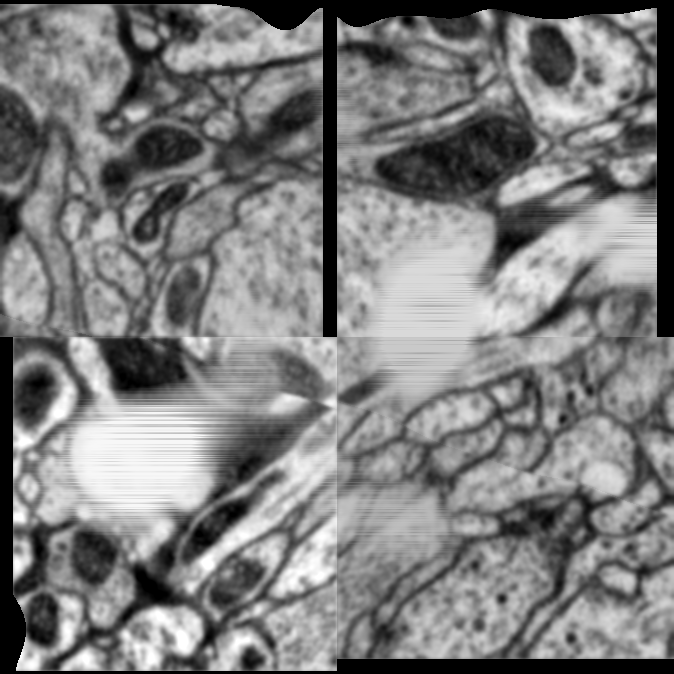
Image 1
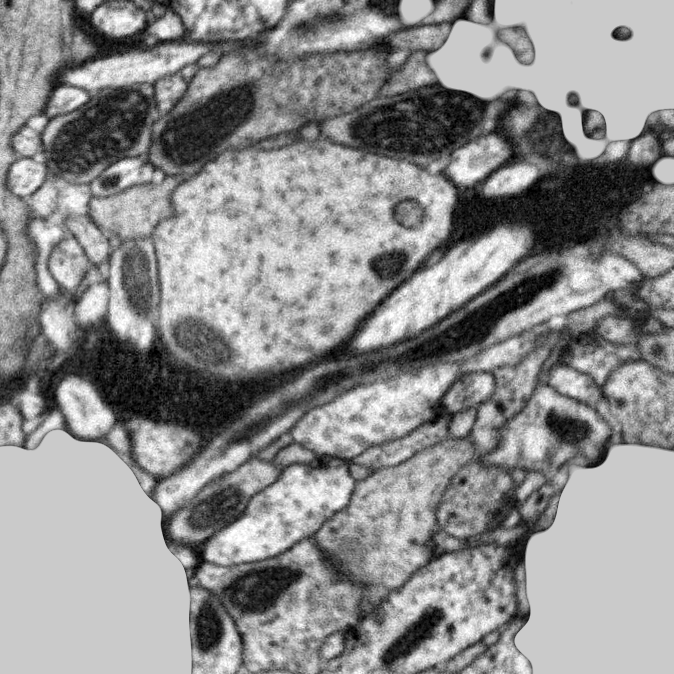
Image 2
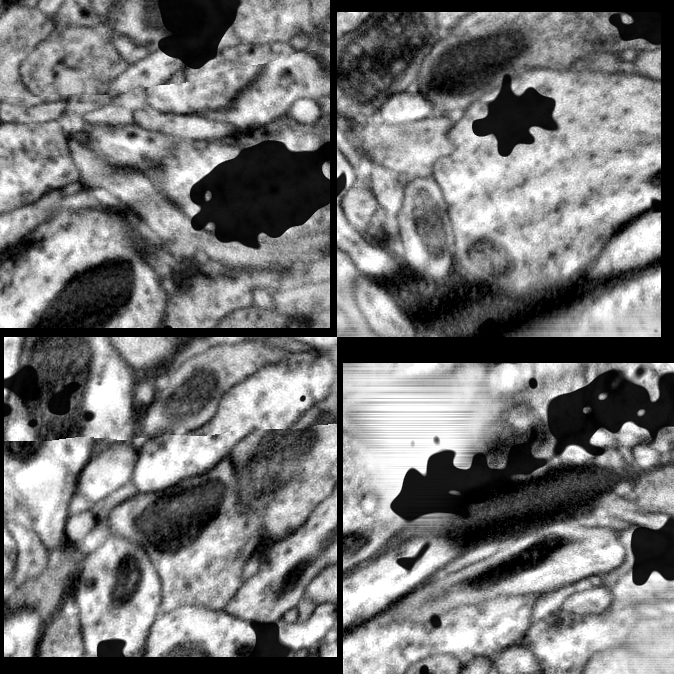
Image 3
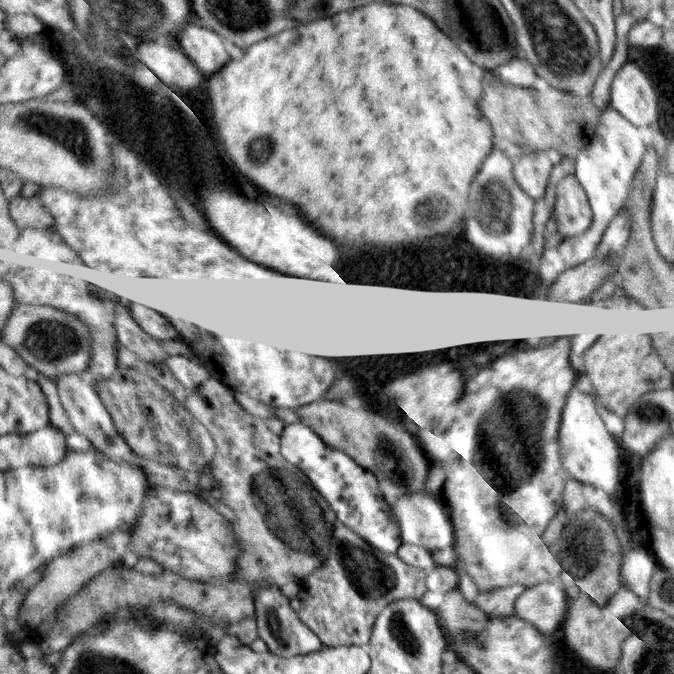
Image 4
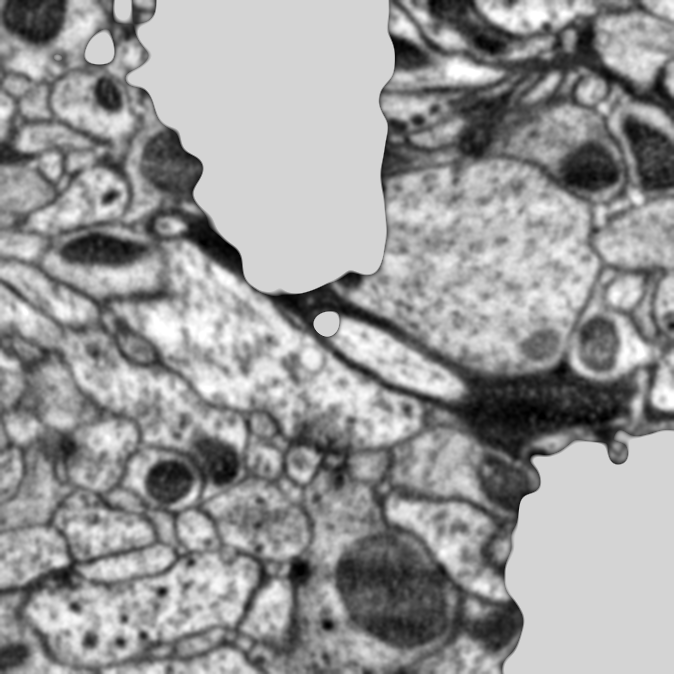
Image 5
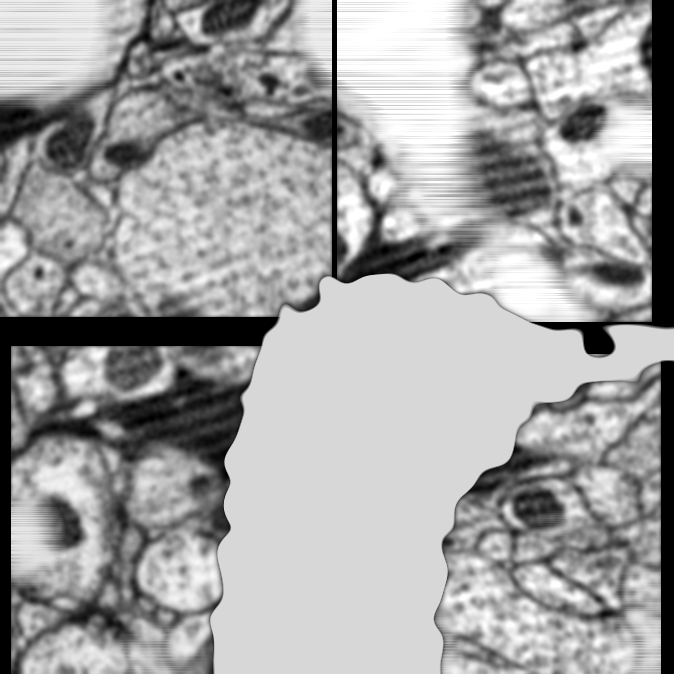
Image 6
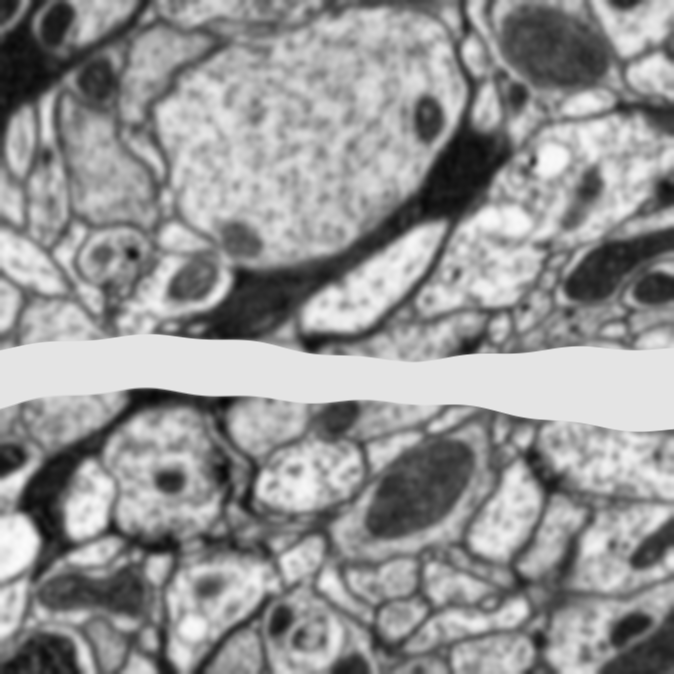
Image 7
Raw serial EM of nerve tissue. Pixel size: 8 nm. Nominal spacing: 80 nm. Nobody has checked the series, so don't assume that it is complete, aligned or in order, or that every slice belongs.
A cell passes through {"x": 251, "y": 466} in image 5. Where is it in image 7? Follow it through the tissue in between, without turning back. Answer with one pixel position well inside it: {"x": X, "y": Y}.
{"x": 532, "y": 307}

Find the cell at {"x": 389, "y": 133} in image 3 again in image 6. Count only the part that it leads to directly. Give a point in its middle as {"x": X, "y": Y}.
{"x": 60, "y": 220}

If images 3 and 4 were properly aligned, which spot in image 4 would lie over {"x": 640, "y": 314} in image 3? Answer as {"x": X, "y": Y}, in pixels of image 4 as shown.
{"x": 268, "y": 353}

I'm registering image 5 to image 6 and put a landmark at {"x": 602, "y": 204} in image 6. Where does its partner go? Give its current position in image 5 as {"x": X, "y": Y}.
{"x": 92, "y": 179}

